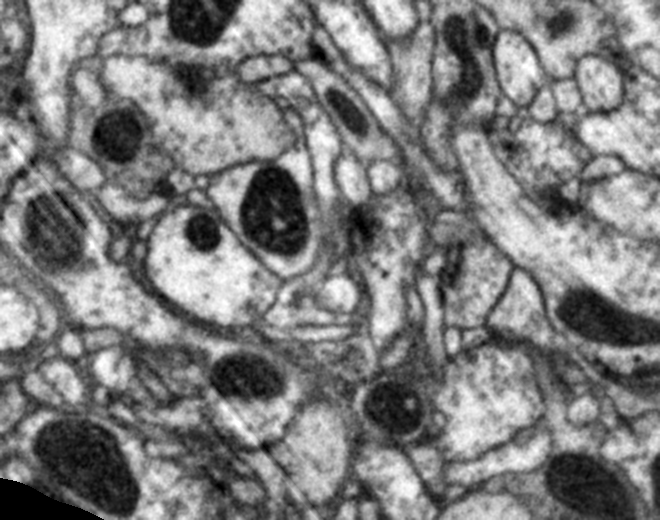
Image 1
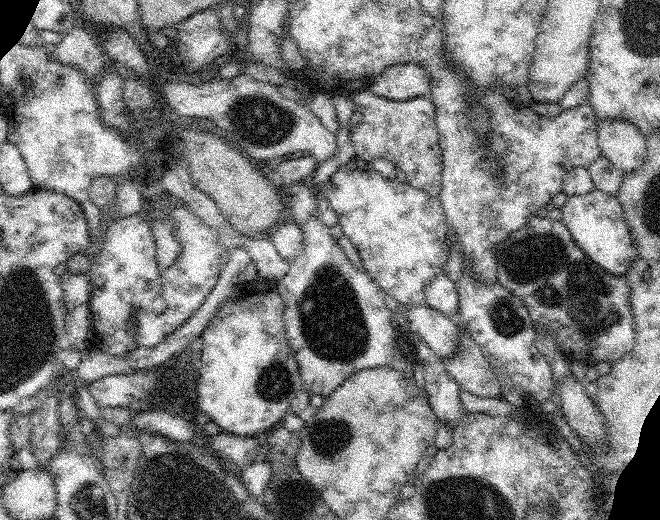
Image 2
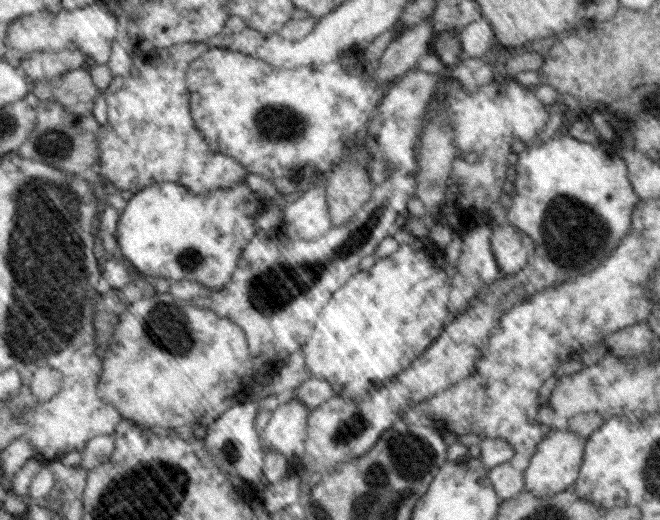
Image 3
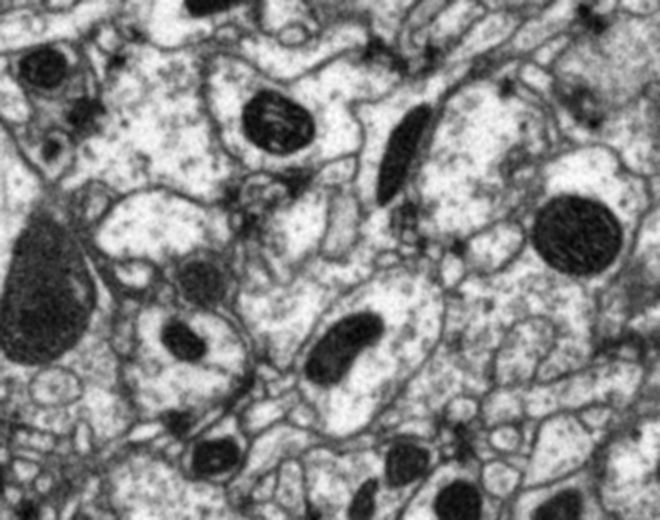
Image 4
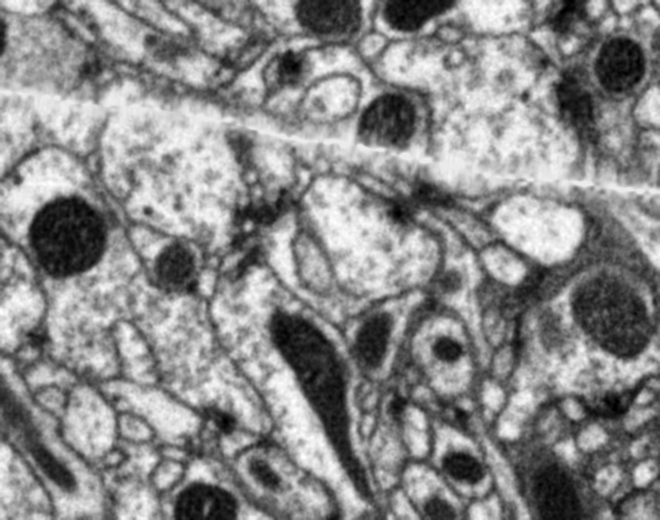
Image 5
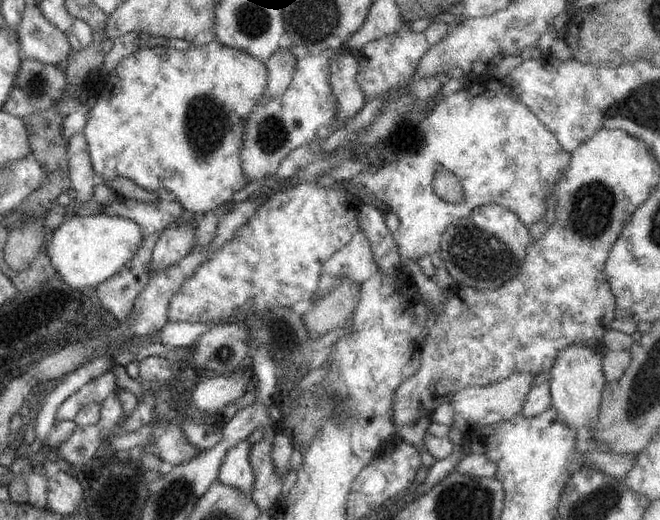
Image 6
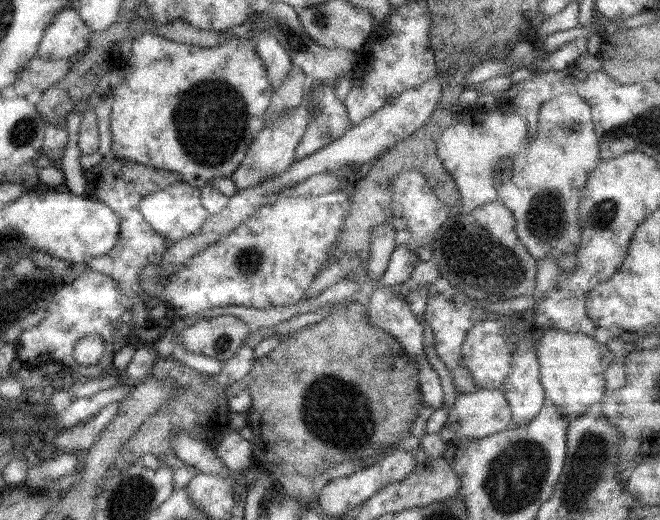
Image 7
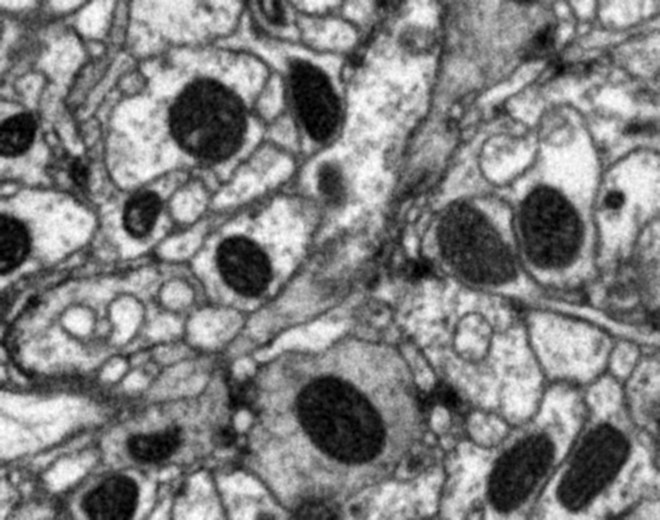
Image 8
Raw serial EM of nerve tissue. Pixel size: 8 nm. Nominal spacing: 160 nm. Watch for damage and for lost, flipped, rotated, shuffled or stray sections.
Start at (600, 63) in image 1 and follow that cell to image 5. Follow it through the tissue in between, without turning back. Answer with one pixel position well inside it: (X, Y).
(89, 427)

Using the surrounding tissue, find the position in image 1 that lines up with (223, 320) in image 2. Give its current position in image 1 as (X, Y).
(215, 307)

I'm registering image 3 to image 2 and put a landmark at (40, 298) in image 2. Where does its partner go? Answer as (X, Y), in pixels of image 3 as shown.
(185, 6)

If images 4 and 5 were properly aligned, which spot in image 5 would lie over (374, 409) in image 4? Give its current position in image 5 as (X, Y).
(278, 408)

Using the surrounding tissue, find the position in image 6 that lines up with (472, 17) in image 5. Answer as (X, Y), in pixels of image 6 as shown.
(177, 26)

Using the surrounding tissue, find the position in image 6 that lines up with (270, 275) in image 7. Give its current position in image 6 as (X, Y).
(271, 279)

